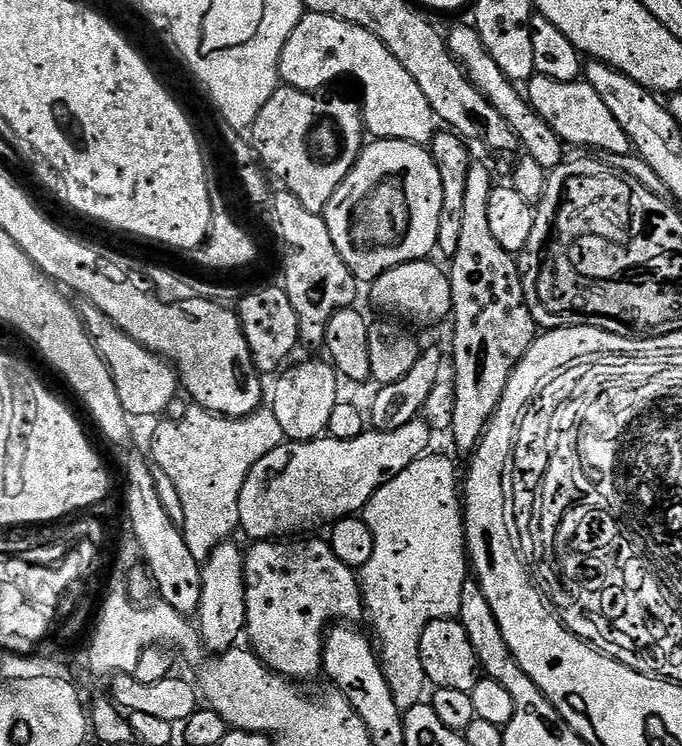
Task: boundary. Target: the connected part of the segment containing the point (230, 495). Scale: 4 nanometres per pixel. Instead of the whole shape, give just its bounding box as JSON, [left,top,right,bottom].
[150,406,286,562]

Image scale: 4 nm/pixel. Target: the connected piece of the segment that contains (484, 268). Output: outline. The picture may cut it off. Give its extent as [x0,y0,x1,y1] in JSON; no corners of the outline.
[450,163,538,454]

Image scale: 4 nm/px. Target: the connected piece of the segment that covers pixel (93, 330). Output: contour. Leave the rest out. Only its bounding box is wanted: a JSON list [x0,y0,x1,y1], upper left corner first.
[82,306,178,417]

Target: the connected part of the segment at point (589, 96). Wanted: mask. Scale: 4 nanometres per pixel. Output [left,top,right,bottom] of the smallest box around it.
[526,76,633,157]

